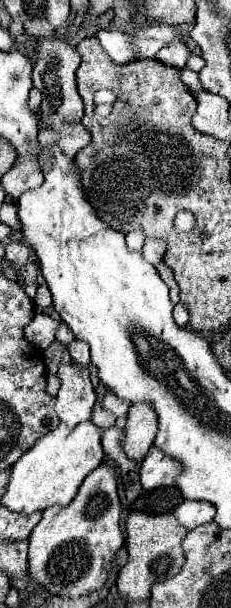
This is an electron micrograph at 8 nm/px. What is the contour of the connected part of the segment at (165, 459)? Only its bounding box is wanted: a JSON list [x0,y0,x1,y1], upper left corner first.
[140,445,182,491]

